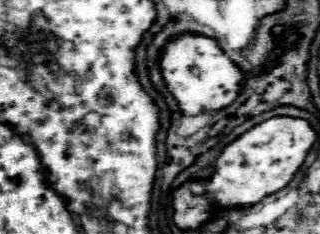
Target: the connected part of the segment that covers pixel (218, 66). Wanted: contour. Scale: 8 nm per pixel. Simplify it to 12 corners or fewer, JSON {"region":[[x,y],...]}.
{"region":[[182,32],[160,50],[184,116],[230,106],[250,74],[216,38]]}

